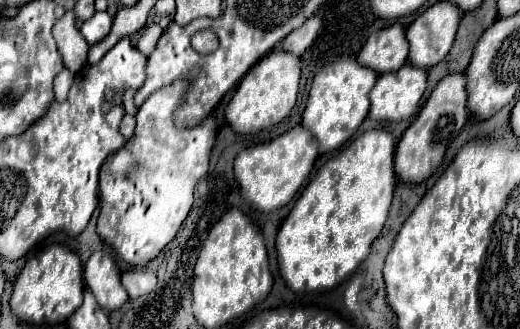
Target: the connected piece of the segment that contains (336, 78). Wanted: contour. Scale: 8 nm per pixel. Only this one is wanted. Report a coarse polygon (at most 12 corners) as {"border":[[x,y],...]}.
{"border":[[355,57],[315,77],[303,127],[319,153],[347,143],[369,111],[377,73]]}

